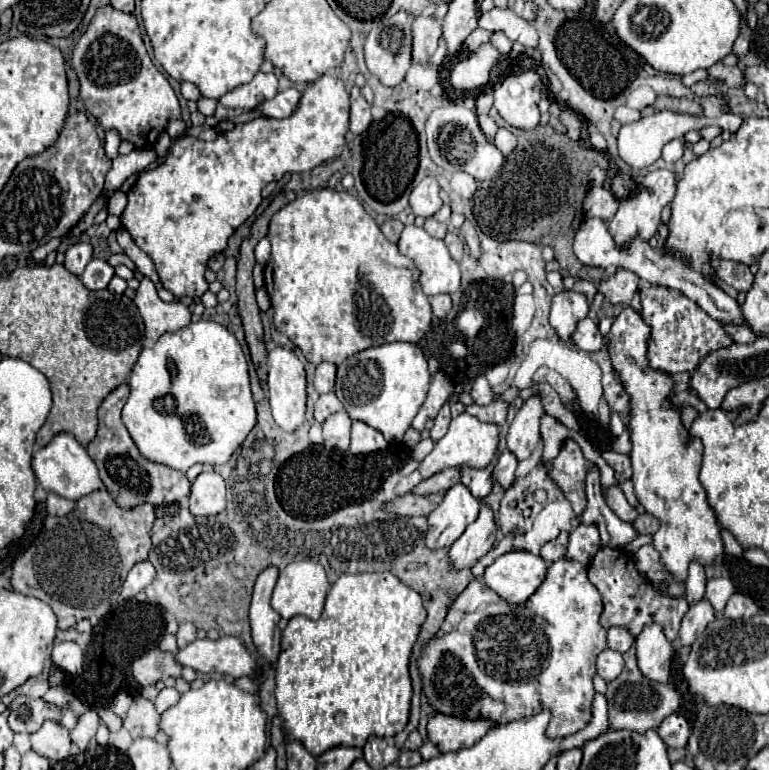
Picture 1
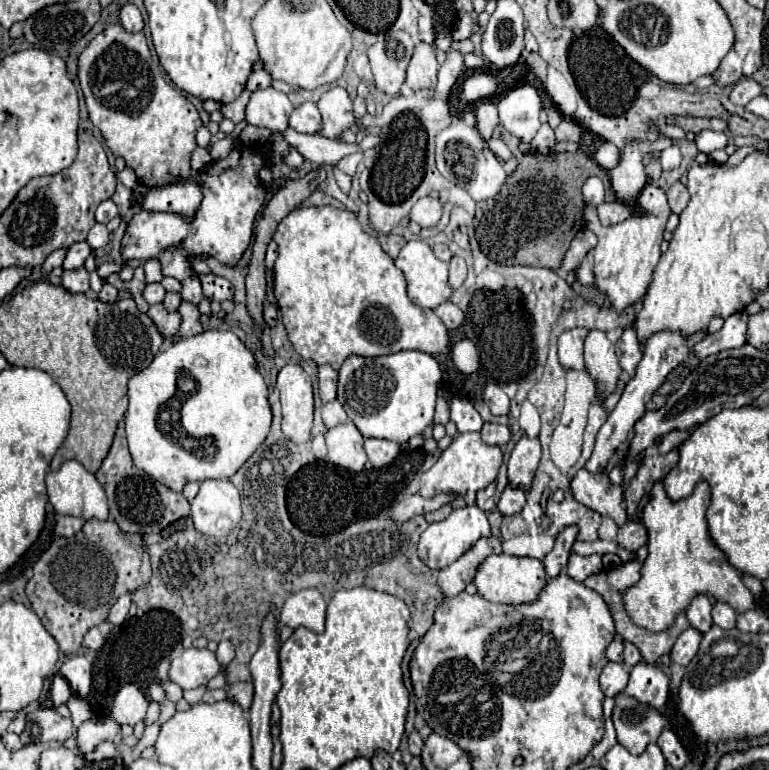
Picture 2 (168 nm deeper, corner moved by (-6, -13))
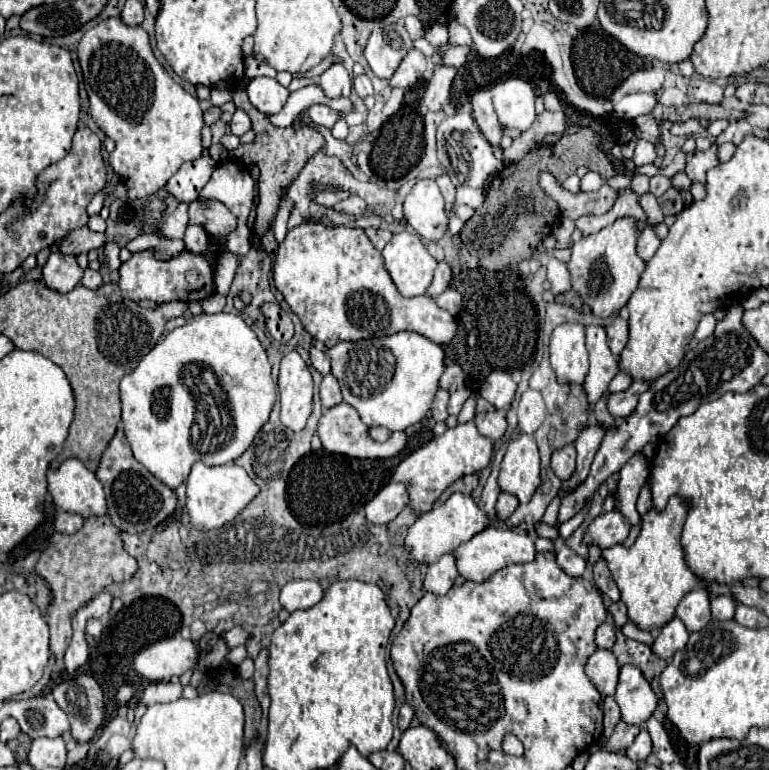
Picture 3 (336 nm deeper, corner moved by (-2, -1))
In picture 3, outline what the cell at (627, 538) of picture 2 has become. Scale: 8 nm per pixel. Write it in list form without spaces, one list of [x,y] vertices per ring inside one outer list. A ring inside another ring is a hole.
[[[610,511],[610,513],[602,513],[596,519],[592,519],[584,541],[588,545],[598,545],[600,549],[604,547],[612,547],[616,543],[622,543],[630,533],[630,521],[618,511]]]

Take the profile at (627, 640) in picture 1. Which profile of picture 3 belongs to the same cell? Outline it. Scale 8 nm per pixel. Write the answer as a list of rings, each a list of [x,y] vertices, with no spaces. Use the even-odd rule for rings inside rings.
[[[610,621],[602,623],[596,631],[596,645],[600,649],[612,649],[616,643],[616,633],[614,633],[614,625]]]

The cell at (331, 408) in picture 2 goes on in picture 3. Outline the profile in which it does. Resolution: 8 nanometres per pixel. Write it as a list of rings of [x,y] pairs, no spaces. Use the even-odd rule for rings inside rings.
[[[326,375],[322,379],[318,393],[320,393],[320,401],[322,401],[324,409],[330,409],[330,407],[342,403],[342,393],[340,393],[340,387],[338,387],[338,381],[334,375]]]

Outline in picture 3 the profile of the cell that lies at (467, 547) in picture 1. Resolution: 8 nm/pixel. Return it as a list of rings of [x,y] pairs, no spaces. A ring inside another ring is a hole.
[[[446,553],[436,563],[432,563],[428,567],[428,573],[426,573],[426,579],[424,579],[424,587],[430,593],[444,595],[454,585],[456,577],[458,577],[456,557],[454,557],[454,553]]]

